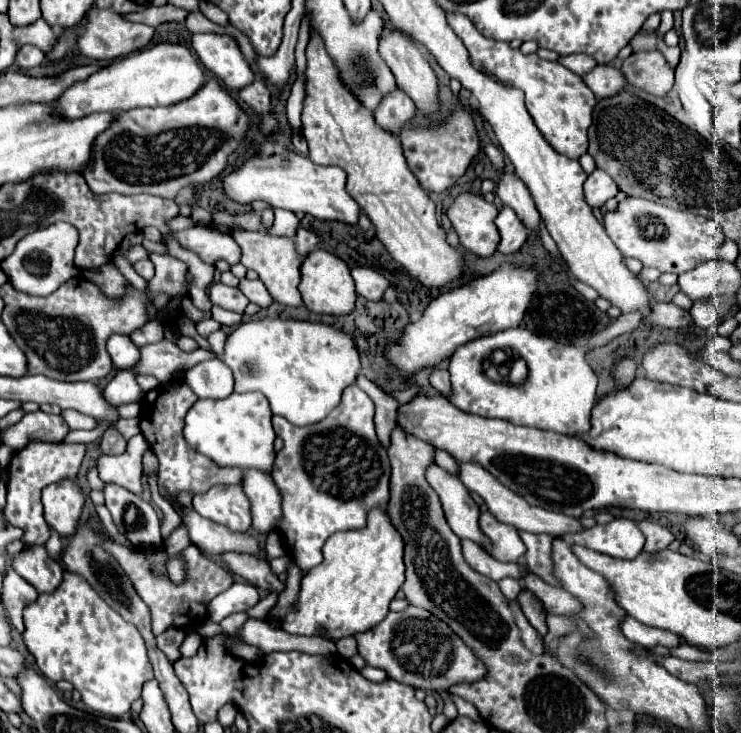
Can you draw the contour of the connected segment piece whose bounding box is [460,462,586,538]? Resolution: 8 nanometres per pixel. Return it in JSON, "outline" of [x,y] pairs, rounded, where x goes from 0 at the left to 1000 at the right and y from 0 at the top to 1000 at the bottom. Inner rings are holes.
{"outline":[[[629,630],[629,633],[621,633],[621,655],[623,660],[637,668],[637,671],[645,671],[659,696],[675,709],[675,712],[683,712],[688,718],[694,718],[696,723],[710,723],[710,726],[737,726],[742,729],[745,734],[758,734],[758,731],[767,731],[767,729],[775,729],[775,726],[783,726],[783,723],[791,723],[785,718],[785,712],[780,707],[769,707],[758,698],[745,698],[745,696],[737,696],[737,693],[729,693],[729,690],[715,690],[704,677],[694,674],[688,666],[680,666],[661,644],[656,644],[648,633],[640,633],[640,630]]]}

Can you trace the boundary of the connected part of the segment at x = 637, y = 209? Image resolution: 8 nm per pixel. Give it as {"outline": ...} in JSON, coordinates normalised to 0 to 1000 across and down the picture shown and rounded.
{"outline":[[[842,270],[829,289],[818,289],[815,314],[842,349],[891,366],[893,374],[920,374],[947,360],[947,355],[969,352],[969,338],[977,330],[977,319],[964,300],[866,270]]]}

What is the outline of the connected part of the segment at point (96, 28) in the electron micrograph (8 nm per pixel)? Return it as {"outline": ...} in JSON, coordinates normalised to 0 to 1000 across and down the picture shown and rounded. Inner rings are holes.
{"outline":[[[124,14],[119,19],[119,35],[116,44],[105,52],[105,65],[113,76],[132,82],[132,85],[143,85],[143,82],[157,82],[162,76],[178,74],[184,68],[192,68],[200,63],[200,57],[208,49],[208,38],[197,35],[197,33],[178,33],[173,27],[167,27],[159,19],[151,19],[148,14]]]}

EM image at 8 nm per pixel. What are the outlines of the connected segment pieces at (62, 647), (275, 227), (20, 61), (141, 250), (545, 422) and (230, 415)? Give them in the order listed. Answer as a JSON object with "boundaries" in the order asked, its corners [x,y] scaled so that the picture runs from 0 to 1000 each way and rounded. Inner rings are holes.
{"boundaries":[[[[86,780],[86,789],[81,799],[73,805],[73,810],[54,810],[51,819],[40,821],[32,829],[32,854],[30,873],[38,884],[38,889],[49,898],[49,909],[54,917],[67,928],[92,928],[100,933],[100,939],[108,944],[111,958],[140,977],[167,977],[175,971],[175,963],[181,955],[189,952],[194,930],[205,928],[205,911],[197,892],[194,873],[189,862],[181,857],[181,851],[165,846],[159,835],[154,835],[135,813],[111,791],[111,786],[100,786],[100,780]]],[[[377,284],[370,285],[370,289],[372,289],[372,300],[362,317],[372,319],[372,322],[397,322],[402,314],[402,306],[405,306],[398,291]]],[[[35,60],[24,68],[22,90],[27,90],[30,95],[40,95],[40,93],[51,90],[57,82],[59,82],[59,71],[54,65],[46,65],[43,60]]],[[[184,333],[184,336],[178,336],[178,338],[170,344],[170,352],[175,355],[175,360],[181,360],[181,357],[186,357],[186,355],[197,355],[200,347],[202,347],[202,344],[200,344],[192,333]]],[[[688,447],[688,450],[669,453],[664,458],[653,458],[648,464],[637,464],[621,472],[607,488],[605,505],[607,505],[610,532],[613,532],[607,540],[607,548],[615,557],[623,557],[623,562],[653,568],[653,570],[675,570],[699,581],[721,581],[729,587],[745,587],[756,592],[785,592],[796,584],[796,559],[804,548],[804,527],[807,527],[807,516],[794,499],[788,483],[791,483],[788,475],[761,472],[748,461],[723,458],[710,447]],[[680,475],[691,475],[694,480],[699,480],[702,488],[710,491],[713,513],[704,524],[680,524],[680,521],[664,521],[661,516],[656,516],[653,510],[656,488],[661,488],[667,477],[680,477]]],[[[313,535],[300,546],[267,546],[251,565],[248,598],[251,603],[286,625],[297,636],[321,636],[321,638],[345,638],[351,644],[367,647],[370,636],[370,587],[364,578],[367,562],[359,540],[351,535],[318,538]]]]}

